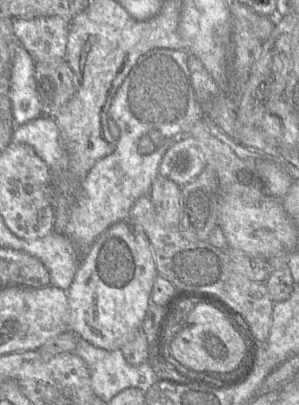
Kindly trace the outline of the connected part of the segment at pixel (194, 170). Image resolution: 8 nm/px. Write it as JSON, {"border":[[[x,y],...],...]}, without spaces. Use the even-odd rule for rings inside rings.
{"border":[[[189,135],[179,136],[166,151],[159,165],[158,174],[183,187],[194,180],[205,167],[204,157]]]}

